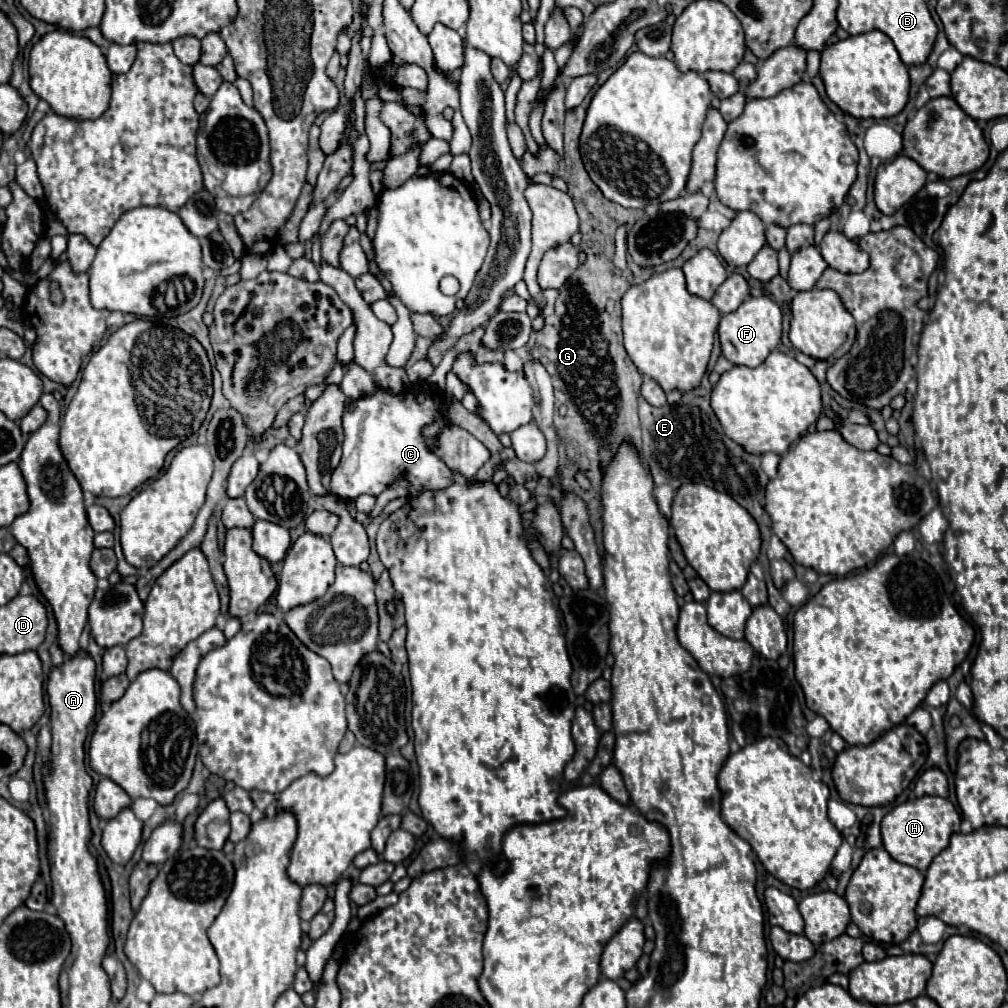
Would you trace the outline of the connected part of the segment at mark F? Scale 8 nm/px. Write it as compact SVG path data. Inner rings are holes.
M766 295L748 297L736 311L724 315L718 325L718 337L724 357L734 365L758 367L772 349L778 347L782 335L782 311L776 301Z

